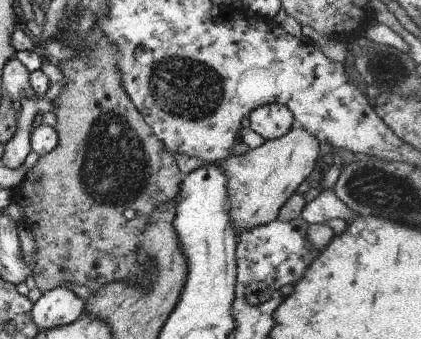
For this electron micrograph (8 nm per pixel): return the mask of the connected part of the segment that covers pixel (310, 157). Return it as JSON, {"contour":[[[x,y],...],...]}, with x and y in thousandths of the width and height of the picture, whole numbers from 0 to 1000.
{"contour":[[[705,369],[691,375],[675,401],[629,413],[615,434],[591,440],[570,460],[546,457],[532,472],[485,478],[475,466],[451,466],[442,454],[413,454],[423,504],[451,510],[489,490],[513,484],[537,519],[542,643],[565,699],[570,684],[637,661],[656,649],[675,596],[698,572],[703,555],[758,487],[758,425],[748,401],[732,395]]]}

